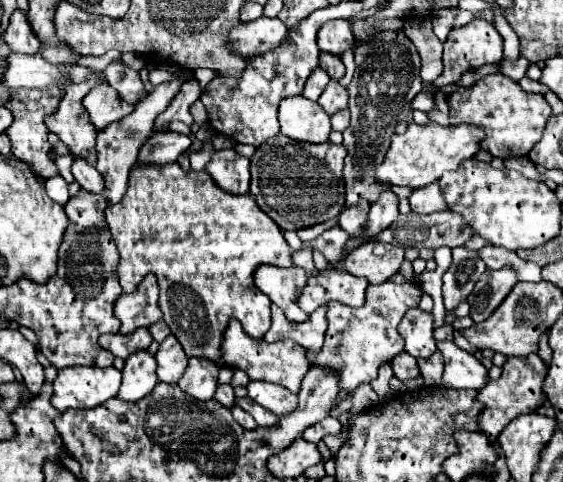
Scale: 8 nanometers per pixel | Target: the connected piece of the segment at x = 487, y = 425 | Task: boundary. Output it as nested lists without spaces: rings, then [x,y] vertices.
[[[531,353],[526,359],[509,357],[509,359],[505,361],[505,365],[503,365],[503,375],[501,375],[497,381],[489,381],[489,383],[479,391],[479,401],[485,405],[483,413],[479,415],[479,425],[481,425],[481,431],[483,431],[493,443],[497,441],[499,433],[501,433],[515,417],[519,417],[519,415],[523,415],[523,413],[533,413],[537,407],[541,407],[541,405],[547,401],[547,395],[545,395],[545,391],[543,391],[543,379],[545,379],[547,370],[547,366],[537,353]]]

